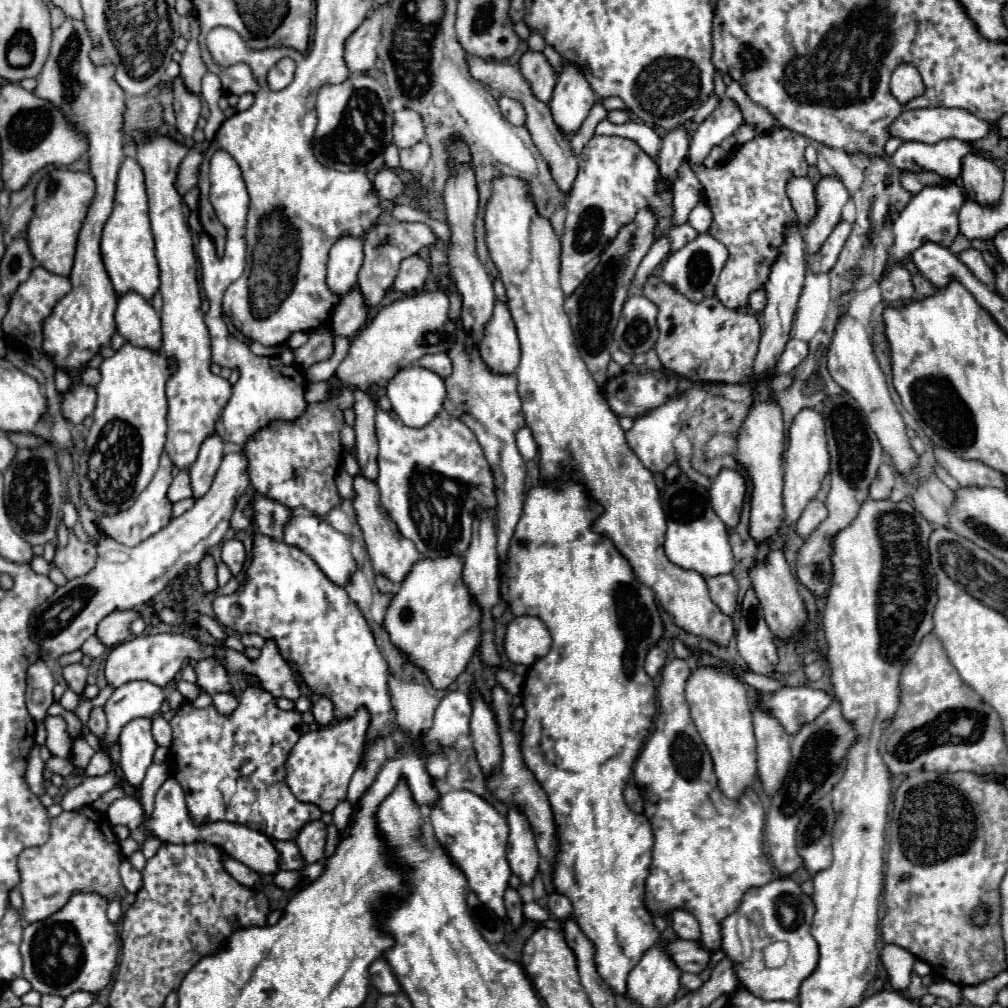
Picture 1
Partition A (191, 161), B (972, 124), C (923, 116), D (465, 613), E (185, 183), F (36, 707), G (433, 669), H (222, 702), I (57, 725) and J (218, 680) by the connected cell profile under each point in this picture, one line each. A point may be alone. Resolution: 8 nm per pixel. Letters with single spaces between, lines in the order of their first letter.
A E
B C
D G
F
H
I
J

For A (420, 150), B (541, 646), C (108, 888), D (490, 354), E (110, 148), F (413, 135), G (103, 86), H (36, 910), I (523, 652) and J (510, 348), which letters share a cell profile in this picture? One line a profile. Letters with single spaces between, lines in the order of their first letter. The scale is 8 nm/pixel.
A
B I
C H
D J
E G
F

